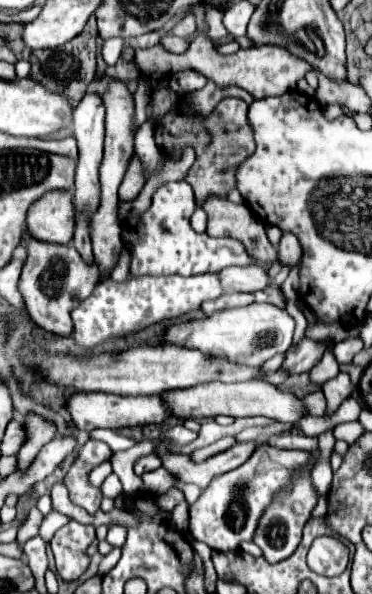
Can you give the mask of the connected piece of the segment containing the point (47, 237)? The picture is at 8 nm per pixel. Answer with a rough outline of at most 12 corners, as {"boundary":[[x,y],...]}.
{"boundary":[[68,190],[44,194],[26,218],[44,242],[70,244],[74,202]]}

